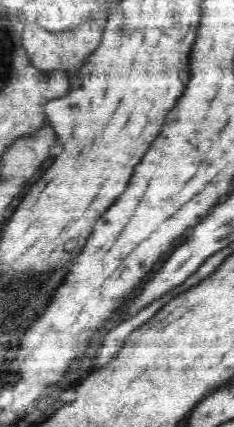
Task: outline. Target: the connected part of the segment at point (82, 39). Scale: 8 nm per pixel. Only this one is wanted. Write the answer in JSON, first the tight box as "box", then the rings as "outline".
{"box":[23,17,103,72],"outline":[[[102,17],[87,19],[87,22],[78,24],[72,29],[55,34],[49,32],[45,28],[41,28],[39,24],[27,24],[25,32],[23,32],[23,47],[25,47],[27,57],[30,62],[44,71],[64,70],[70,72],[75,68],[83,66],[85,59],[99,47],[103,32]]]}

